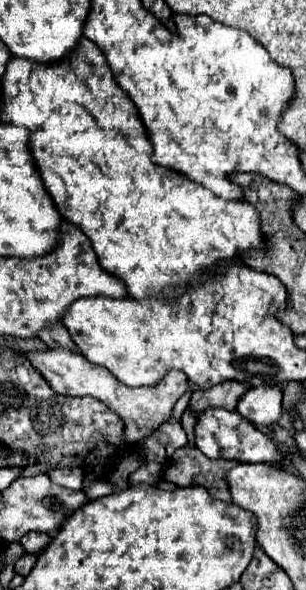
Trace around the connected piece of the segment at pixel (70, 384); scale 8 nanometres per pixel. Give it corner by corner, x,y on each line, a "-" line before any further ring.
68,348
34,350
34,352
26,352
26,358
46,378
46,382
50,384
50,388
56,394
64,394
64,396
92,396
92,398
100,400
102,404
106,404
124,422
124,438
130,444
138,442
140,438
146,438
146,434
150,434
150,430
154,430
154,426
158,426
158,424
150,424
152,416
158,414
158,416
166,416
168,418
172,408
174,408
174,404
176,404
176,400
188,388
188,378
186,378
186,374
182,370
170,370
156,386
130,388
130,386
118,382
114,378
114,374
110,374
110,370
86,362
82,358
82,354
78,354
76,350
68,350

